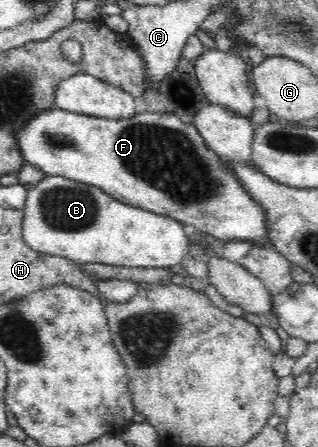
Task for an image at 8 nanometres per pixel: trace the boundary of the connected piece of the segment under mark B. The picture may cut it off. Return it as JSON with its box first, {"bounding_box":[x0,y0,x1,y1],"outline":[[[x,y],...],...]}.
{"bounding_box":[21,176,194,269],"outline":[[[45,176],[35,186],[28,187],[21,234],[33,250],[46,255],[62,256],[79,265],[99,263],[111,267],[150,269],[167,268],[183,262],[194,241],[191,230],[173,217],[113,200],[113,196],[100,188],[64,176]]]}

